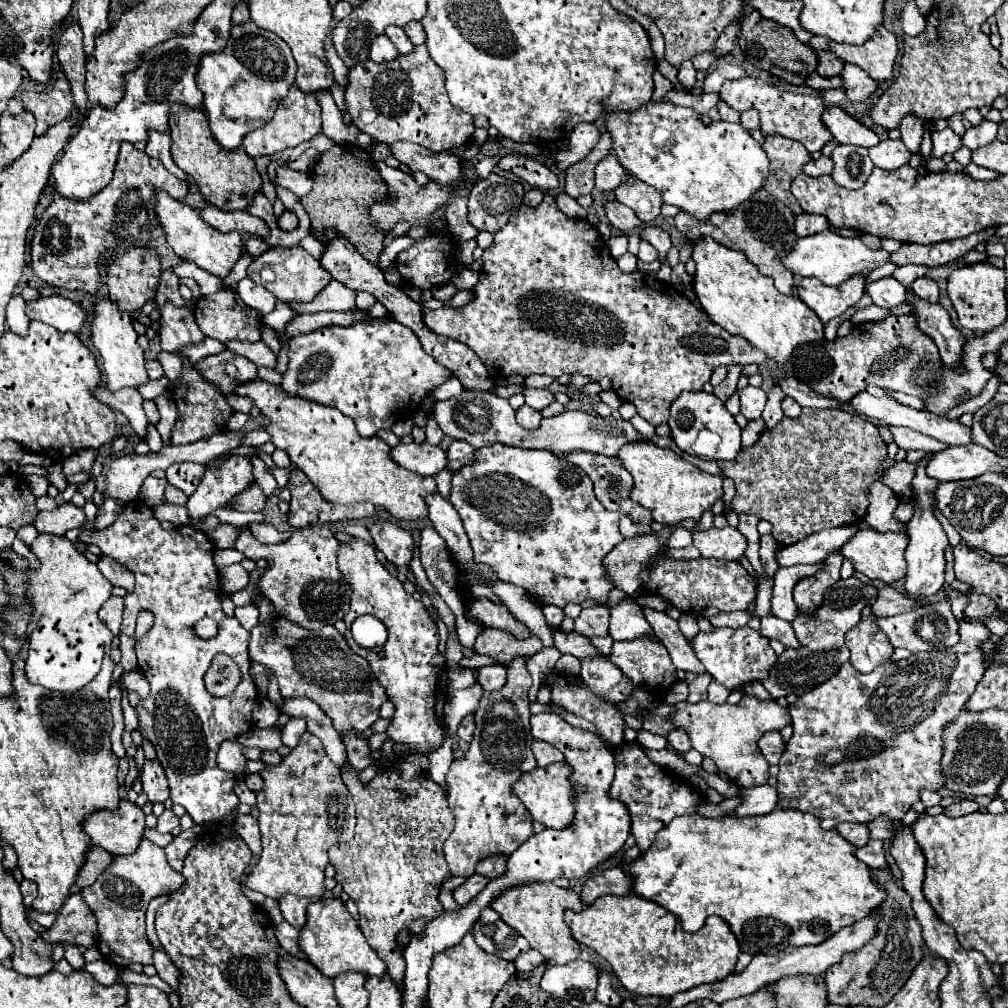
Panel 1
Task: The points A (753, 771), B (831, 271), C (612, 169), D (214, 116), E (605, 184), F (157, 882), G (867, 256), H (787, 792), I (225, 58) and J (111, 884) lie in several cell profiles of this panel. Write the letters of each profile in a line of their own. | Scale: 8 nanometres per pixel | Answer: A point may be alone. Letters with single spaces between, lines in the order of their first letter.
A
B G
C E
D I
F J
H

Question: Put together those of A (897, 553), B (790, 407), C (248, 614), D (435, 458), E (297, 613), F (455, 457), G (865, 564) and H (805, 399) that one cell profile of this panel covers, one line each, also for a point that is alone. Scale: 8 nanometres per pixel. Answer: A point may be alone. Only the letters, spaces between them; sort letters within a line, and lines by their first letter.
A G
B
C
D
E
F
H

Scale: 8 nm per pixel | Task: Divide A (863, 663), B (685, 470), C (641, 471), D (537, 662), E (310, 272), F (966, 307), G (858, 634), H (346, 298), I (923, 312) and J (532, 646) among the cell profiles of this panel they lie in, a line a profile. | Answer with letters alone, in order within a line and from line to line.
A G
B C
D
E
F
H
I
J

